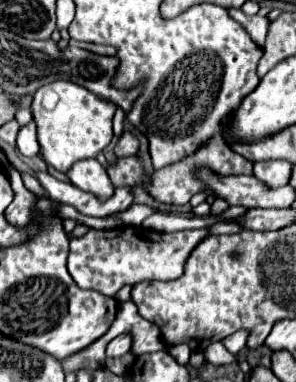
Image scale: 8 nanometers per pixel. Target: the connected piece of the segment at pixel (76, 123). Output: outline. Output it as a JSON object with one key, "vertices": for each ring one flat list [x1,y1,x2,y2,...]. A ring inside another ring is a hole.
{"vertices":[[50,82,36,90,32,116,38,124,38,144,44,162,58,172,68,172,76,162,96,158,112,140,114,110,112,102,96,98,96,94,74,82]]}

